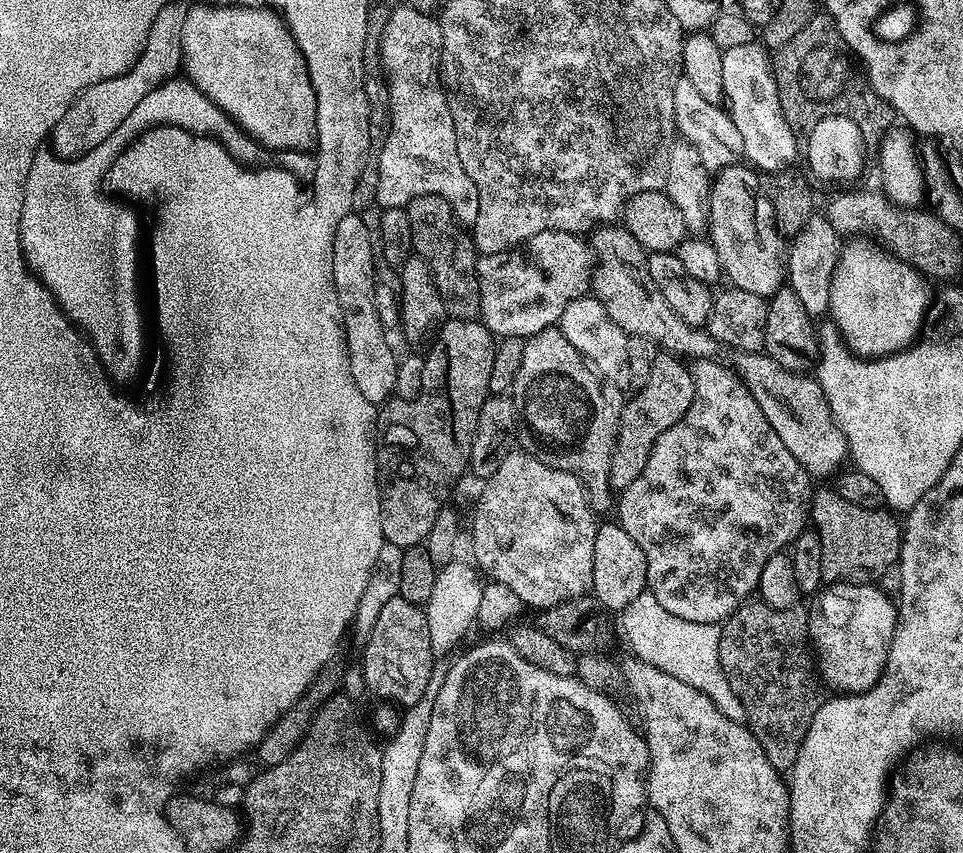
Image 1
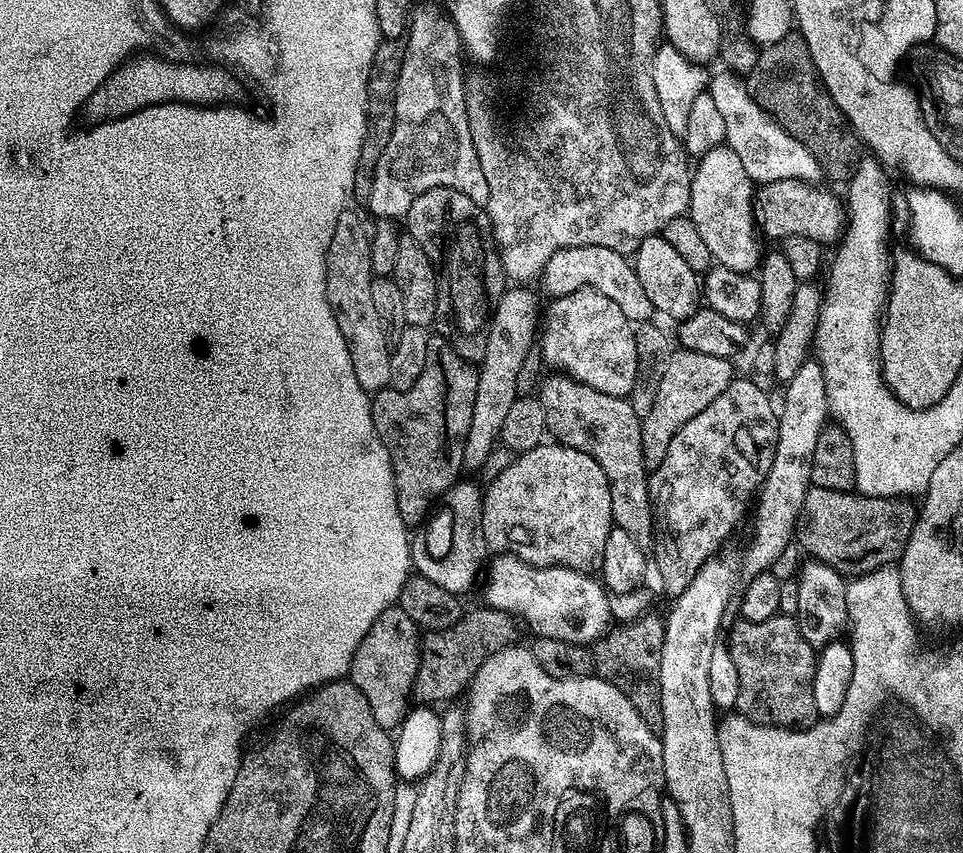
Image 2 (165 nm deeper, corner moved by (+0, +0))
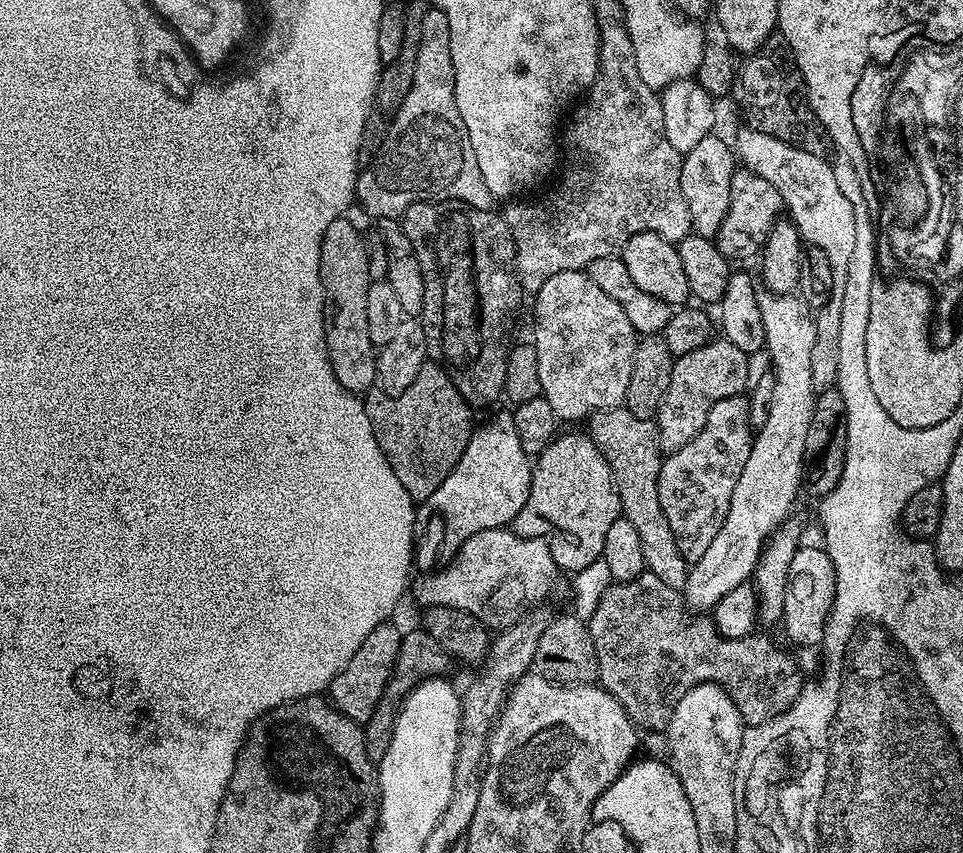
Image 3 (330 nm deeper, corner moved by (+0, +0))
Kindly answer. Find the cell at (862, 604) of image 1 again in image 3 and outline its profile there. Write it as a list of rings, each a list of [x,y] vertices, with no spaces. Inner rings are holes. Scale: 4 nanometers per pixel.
[[[797,547],[794,558],[790,561],[782,629],[784,628],[785,634],[796,644],[819,645],[824,637],[824,627],[834,602],[836,575],[823,547],[804,547]]]

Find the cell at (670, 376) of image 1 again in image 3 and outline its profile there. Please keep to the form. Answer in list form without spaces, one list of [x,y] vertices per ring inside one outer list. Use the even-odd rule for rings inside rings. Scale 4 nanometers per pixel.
[[[713,338],[698,346],[698,350],[690,350],[690,354],[673,359],[670,386],[654,417],[661,453],[682,450],[682,446],[706,426],[706,418],[713,406],[722,402],[722,398],[741,395],[744,387],[749,387],[748,360],[749,353],[738,350],[738,346],[723,338]]]

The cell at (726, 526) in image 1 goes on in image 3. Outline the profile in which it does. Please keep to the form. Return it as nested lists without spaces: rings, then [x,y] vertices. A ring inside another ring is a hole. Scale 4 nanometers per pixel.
[[[747,395],[722,398],[722,402],[710,410],[706,426],[702,426],[682,450],[663,457],[658,474],[658,498],[684,560],[695,562],[702,558],[710,542],[714,542],[714,534],[718,534],[722,522],[726,522],[734,486],[738,486],[738,478],[742,478],[742,466],[746,466],[746,458],[750,458],[752,449],[754,427],[748,411]]]

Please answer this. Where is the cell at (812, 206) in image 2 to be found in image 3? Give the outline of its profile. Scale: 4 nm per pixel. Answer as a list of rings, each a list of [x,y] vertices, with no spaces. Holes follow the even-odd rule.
[[[738,168],[731,179],[730,206],[727,207],[726,218],[714,237],[717,248],[732,262],[757,257],[763,251],[770,230],[779,221],[782,209],[781,195],[766,178],[748,169]]]

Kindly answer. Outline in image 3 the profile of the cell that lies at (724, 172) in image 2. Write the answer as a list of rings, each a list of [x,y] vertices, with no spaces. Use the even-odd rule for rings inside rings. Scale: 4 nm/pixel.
[[[719,134],[702,138],[694,150],[683,153],[682,162],[682,194],[686,198],[686,206],[690,210],[692,232],[709,238],[715,237],[723,219],[726,218],[727,207],[730,206],[731,179],[738,169],[738,160],[734,148]]]

